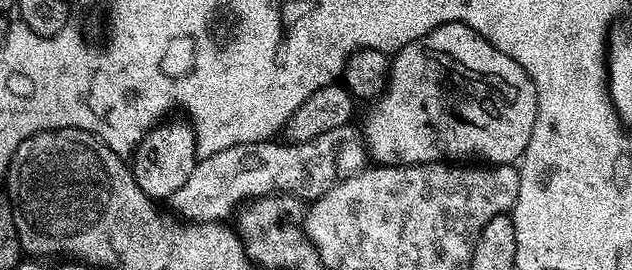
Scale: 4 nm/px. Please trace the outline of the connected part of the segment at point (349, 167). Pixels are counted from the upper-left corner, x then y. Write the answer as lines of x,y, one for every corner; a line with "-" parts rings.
354,124
332,128
306,142
242,142
221,149
213,156
197,159
183,187
170,199
179,217
194,222
223,221
244,203
273,194
296,194
306,202
323,195
340,178
357,174
368,162
361,129

